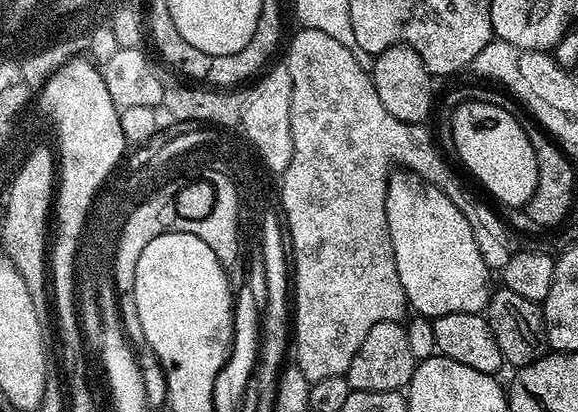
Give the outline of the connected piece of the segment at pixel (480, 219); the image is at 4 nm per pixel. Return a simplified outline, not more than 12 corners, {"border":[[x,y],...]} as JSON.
{"border":[[286,43],[294,365],[402,391],[417,360],[387,231],[393,168],[503,222],[397,120],[360,55]]}

